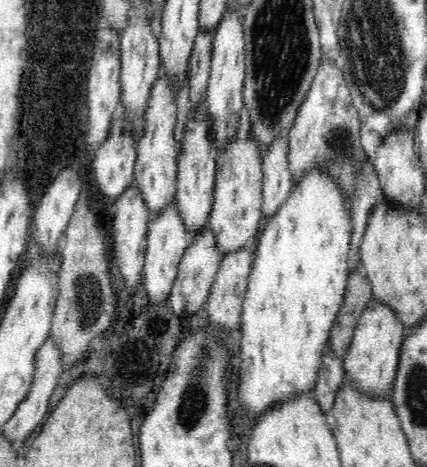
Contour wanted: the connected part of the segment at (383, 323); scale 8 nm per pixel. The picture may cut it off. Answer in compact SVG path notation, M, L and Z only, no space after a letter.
M373 297L355 328L344 360L346 375L351 377L353 387L371 397L391 398L394 378L399 370L400 348L405 339L405 330L395 312Z

